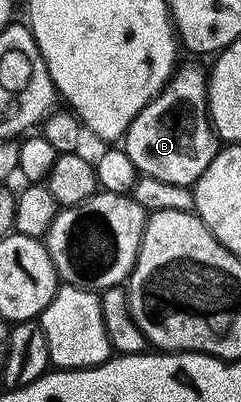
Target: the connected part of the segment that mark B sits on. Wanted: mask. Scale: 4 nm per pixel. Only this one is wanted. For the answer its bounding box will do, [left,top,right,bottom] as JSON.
[123,65,221,187]

